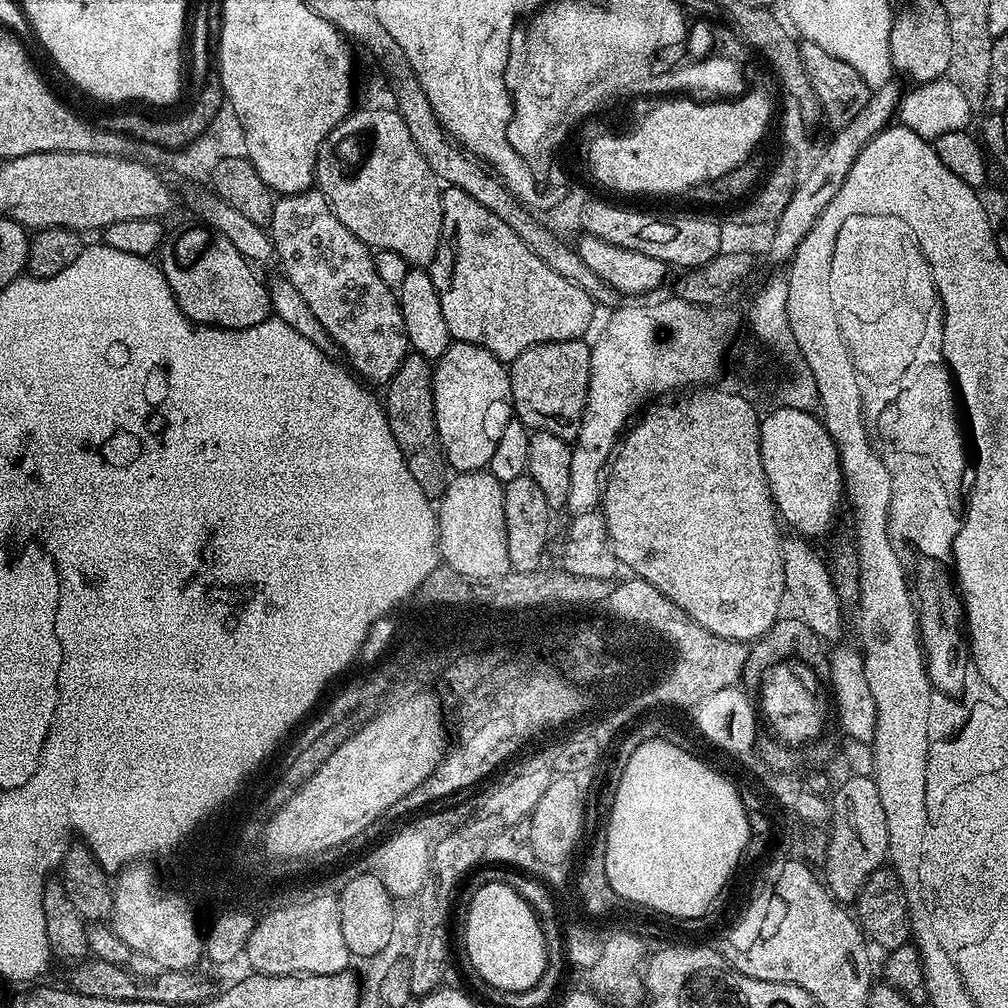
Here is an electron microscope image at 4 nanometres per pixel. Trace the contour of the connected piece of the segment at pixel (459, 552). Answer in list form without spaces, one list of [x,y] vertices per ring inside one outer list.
[[[487,470],[462,472],[453,477],[438,500],[438,538],[444,545],[445,556],[466,575],[506,574],[512,563],[506,538],[504,485]]]

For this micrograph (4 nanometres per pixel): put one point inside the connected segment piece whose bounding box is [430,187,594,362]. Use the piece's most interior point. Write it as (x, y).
(495, 292)

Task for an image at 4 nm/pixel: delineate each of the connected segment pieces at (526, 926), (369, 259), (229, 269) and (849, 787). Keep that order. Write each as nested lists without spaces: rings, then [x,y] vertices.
[[[507,882],[484,884],[473,894],[468,904],[468,917],[464,920],[464,952],[473,970],[489,984],[487,987],[502,992],[530,990],[540,981],[548,965],[548,947],[540,920],[532,907]]]
[[[318,190],[299,192],[293,196],[280,196],[274,206],[270,235],[275,259],[277,261],[280,259],[280,264],[284,267],[283,279],[289,280],[294,290],[302,294],[306,306],[310,306],[314,318],[322,322],[326,334],[334,338],[342,356],[344,352],[343,359],[350,365],[351,371],[361,381],[373,380],[380,386],[387,385],[410,349],[397,293],[390,286],[386,286],[382,278],[378,278],[373,249],[363,244],[354,234],[350,234],[350,230],[346,230],[342,222],[338,222],[328,200]]]
[[[201,226],[189,230],[188,244],[192,248],[204,249],[189,264],[180,264],[179,242],[172,238],[165,239],[158,253],[158,267],[172,287],[178,306],[193,324],[249,328],[269,319],[272,312],[269,289],[256,277],[257,269],[236,249],[230,238],[207,226]]]
[[[849,775],[848,780],[837,783],[840,790],[835,795],[836,815],[835,832],[833,832],[831,859],[828,873],[823,876],[826,887],[838,902],[852,902],[860,895],[860,887],[888,860],[888,831],[886,830],[886,810],[882,810],[882,800],[875,779],[869,776]]]

